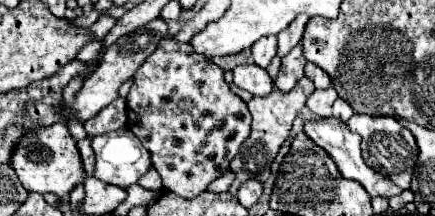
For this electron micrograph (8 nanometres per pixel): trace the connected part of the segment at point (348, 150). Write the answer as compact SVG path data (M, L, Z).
M325 117L325 119L317 119L317 121L307 121L303 125L303 131L309 139L315 141L315 145L319 145L321 149L325 149L329 153L329 157L335 161L337 169L341 171L341 177L345 179L353 179L357 183L363 185L363 189L371 195L371 197L393 197L393 195L399 195L403 193L401 187L397 187L393 181L389 181L387 177L383 177L381 173L375 173L371 167L367 167L367 163L363 161L361 157L361 149L359 149L359 143L361 143L361 135L349 131L347 123L343 121L337 121L337 117Z

